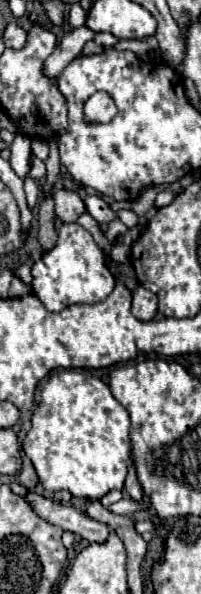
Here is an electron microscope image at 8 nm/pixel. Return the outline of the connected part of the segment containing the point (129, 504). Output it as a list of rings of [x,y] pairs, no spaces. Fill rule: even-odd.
[[[144,498],[140,504],[138,504],[138,502],[132,502],[132,500],[120,500],[120,502],[112,504],[108,510],[114,512],[114,514],[132,514],[132,512],[142,510],[142,508],[146,508],[146,506],[148,506],[148,500],[146,500],[146,498]]]

